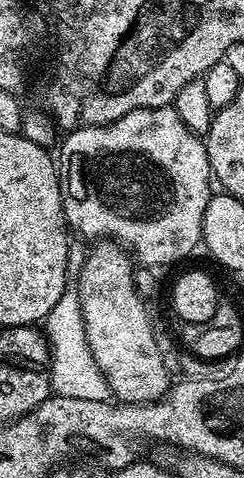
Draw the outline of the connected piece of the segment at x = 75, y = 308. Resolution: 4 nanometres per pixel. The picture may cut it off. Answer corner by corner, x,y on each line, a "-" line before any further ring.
68,287
57,299
53,311
45,318
47,344
51,347
51,388
58,396
69,399
108,400
112,396
109,383
94,359
86,338
85,319
78,288

